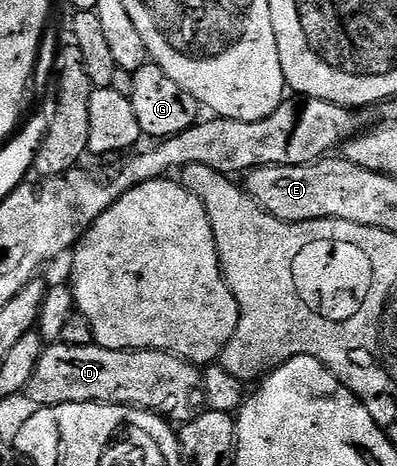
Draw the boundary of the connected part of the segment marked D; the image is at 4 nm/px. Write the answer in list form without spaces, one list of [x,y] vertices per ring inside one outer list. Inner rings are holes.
[[[51,343],[44,348],[25,390],[32,406],[61,403],[105,403],[126,405],[132,410],[148,409],[163,417],[186,423],[205,409],[203,374],[189,361],[156,349],[102,349],[94,343],[69,347]]]

